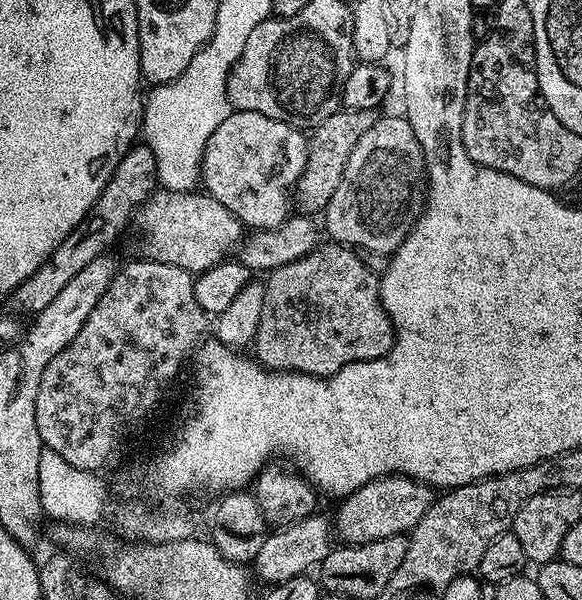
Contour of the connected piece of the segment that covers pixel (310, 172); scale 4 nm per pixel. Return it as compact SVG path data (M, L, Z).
M344 107L330 115L326 121L319 123L308 138L309 154L305 170L295 186L295 205L302 214L324 214L331 195L335 195L335 187L339 187L339 179L343 179L343 167L347 167L347 159L351 159L351 151L355 151L355 143L359 143L370 127L377 122L378 114L372 109L346 109Z

